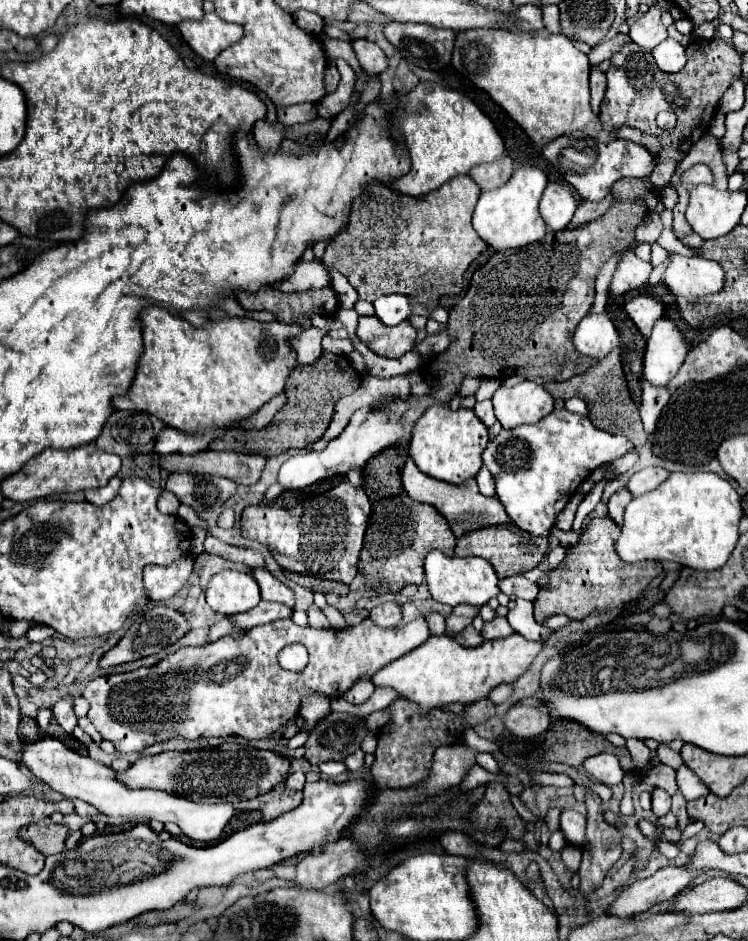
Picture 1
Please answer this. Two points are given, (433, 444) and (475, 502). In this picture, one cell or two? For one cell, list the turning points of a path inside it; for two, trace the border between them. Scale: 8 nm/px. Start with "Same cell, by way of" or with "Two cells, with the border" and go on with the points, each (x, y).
Two cells, with the border (409, 457), (412, 457), (416, 466), (424, 474), (436, 478), (436, 480), (460, 485), (470, 478), (475, 478)

